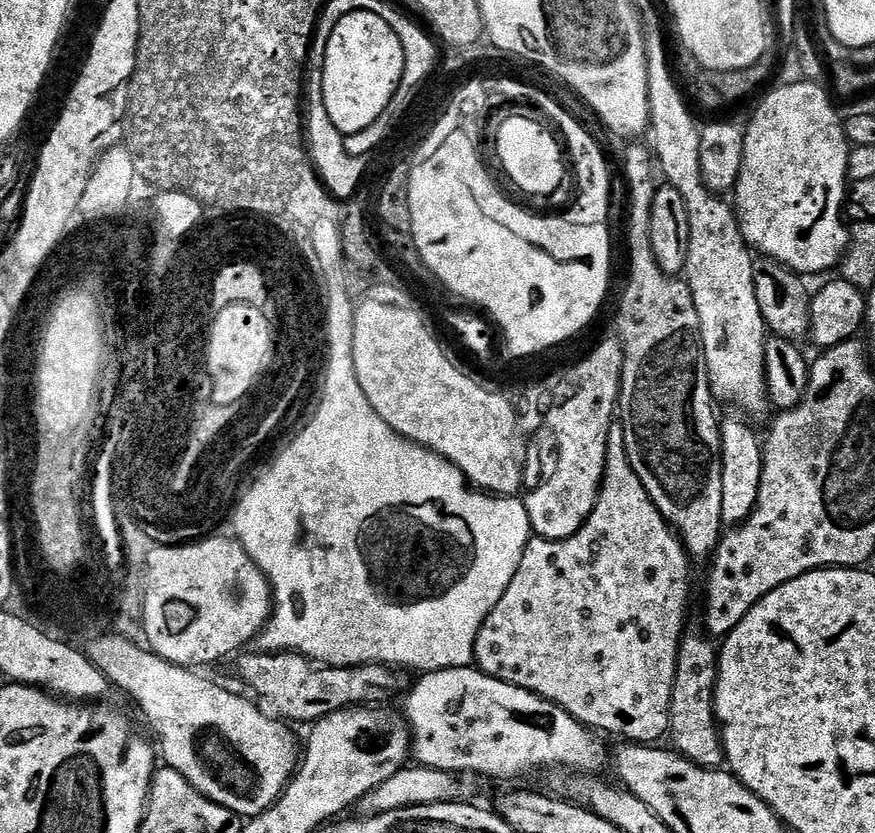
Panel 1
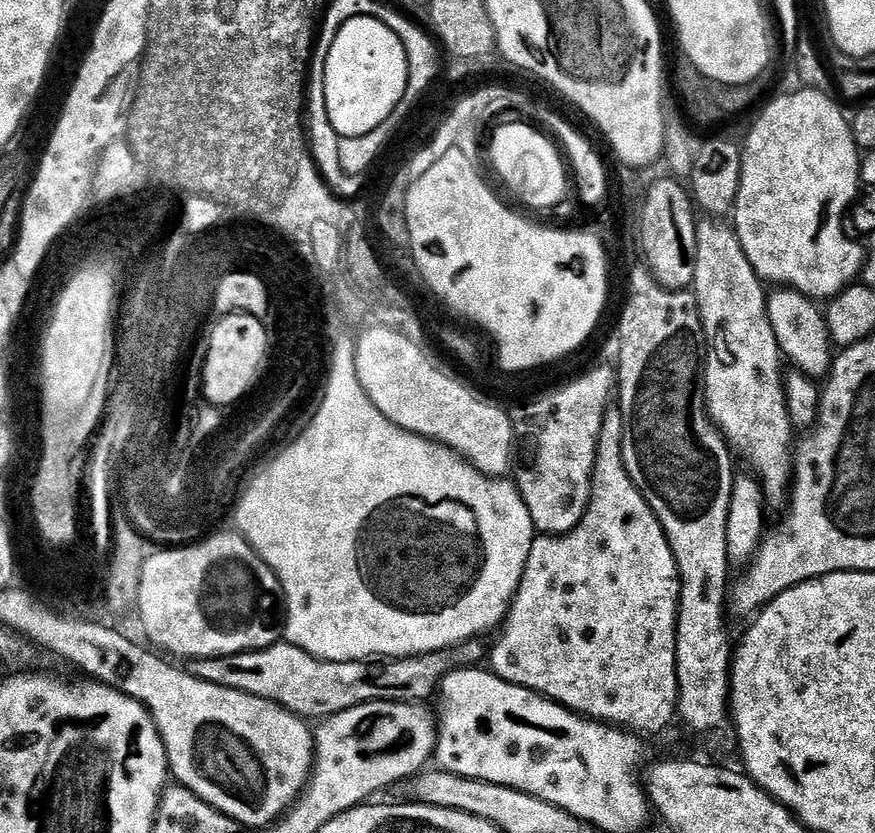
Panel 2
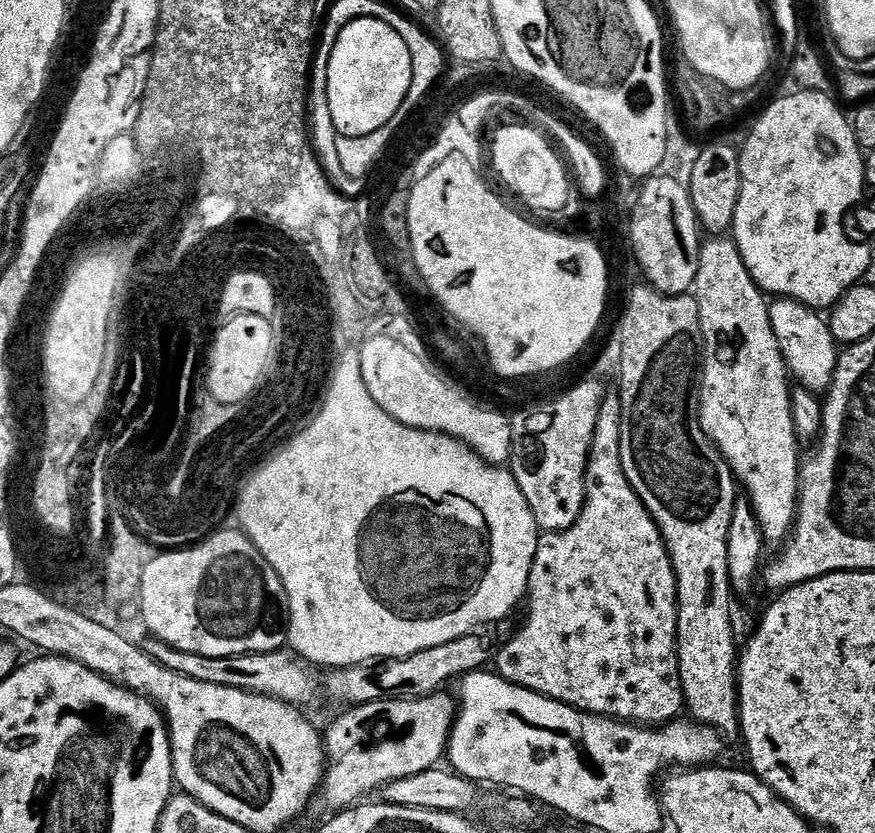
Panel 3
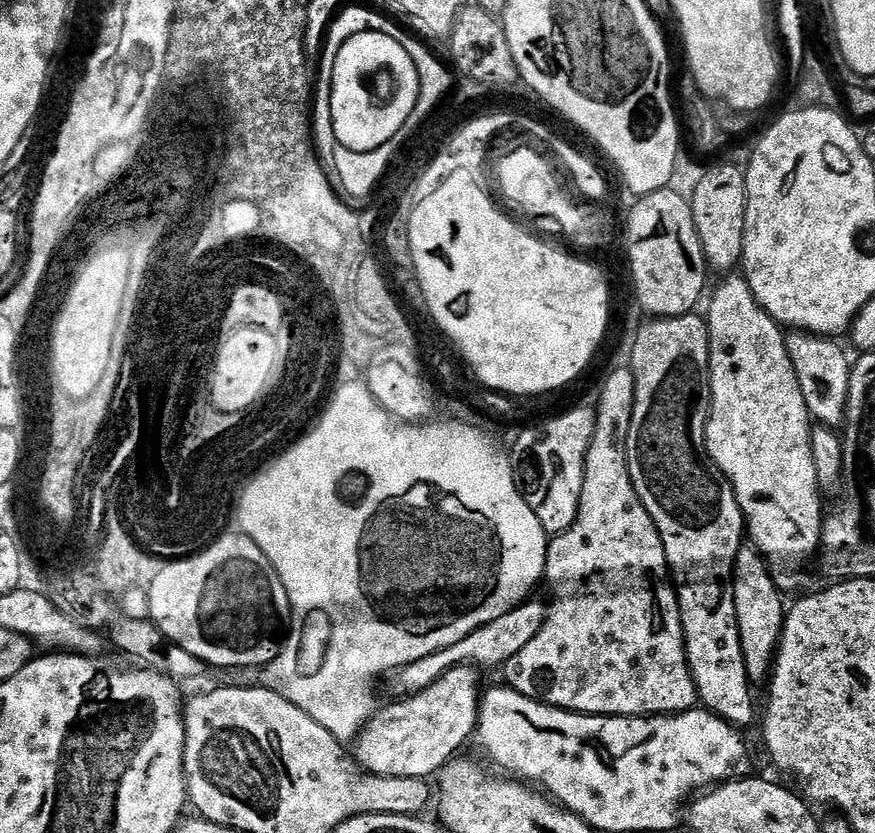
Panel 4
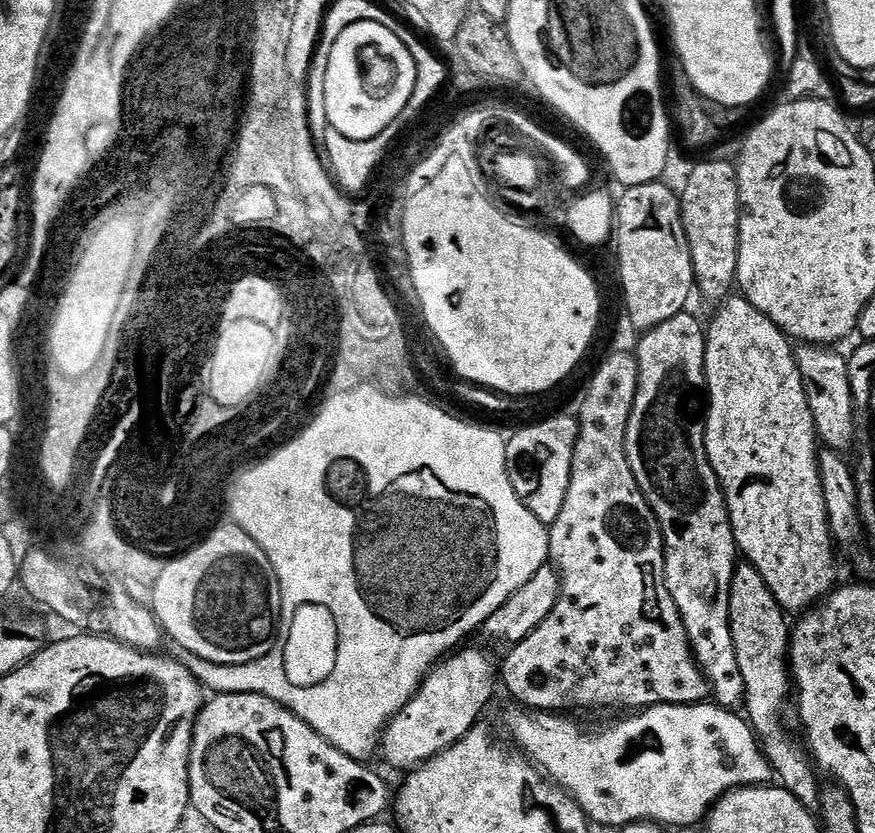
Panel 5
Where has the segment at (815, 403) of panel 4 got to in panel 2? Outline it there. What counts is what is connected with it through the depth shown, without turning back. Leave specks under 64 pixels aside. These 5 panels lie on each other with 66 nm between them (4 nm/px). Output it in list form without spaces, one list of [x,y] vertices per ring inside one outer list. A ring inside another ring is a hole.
[[[776,286],[772,292],[767,293],[766,299],[768,301],[768,317],[770,318],[770,326],[774,330],[774,338],[778,342],[781,353],[785,357],[792,359],[791,363],[795,367],[800,368],[813,378],[824,378],[828,375],[828,369],[832,366],[834,359],[834,345],[828,335],[828,323],[826,321],[825,313],[822,311],[815,299],[811,296],[803,296],[801,292],[796,291],[791,286]]]

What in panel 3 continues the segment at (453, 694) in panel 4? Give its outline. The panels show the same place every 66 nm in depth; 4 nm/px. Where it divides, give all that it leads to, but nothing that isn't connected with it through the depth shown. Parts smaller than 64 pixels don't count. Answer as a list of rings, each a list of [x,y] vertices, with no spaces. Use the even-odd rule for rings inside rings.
[[[444,695],[421,700],[379,700],[341,711],[344,713],[322,736],[327,768],[318,796],[324,799],[329,813],[339,814],[351,809],[367,797],[364,796],[367,792],[429,772],[445,759],[458,708],[453,697],[451,700]]]

